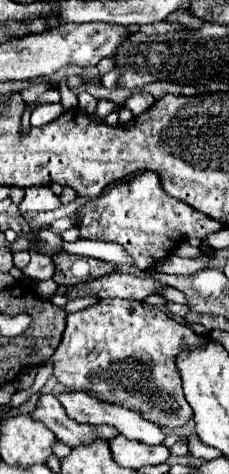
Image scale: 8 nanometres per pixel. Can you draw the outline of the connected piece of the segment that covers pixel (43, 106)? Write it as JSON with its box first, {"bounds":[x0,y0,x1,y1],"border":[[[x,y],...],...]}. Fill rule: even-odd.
{"bounds":[31,103,65,127],"border":[[[39,103],[31,113],[31,125],[41,127],[49,121],[55,121],[63,111],[65,109],[63,109],[61,103]]]}

